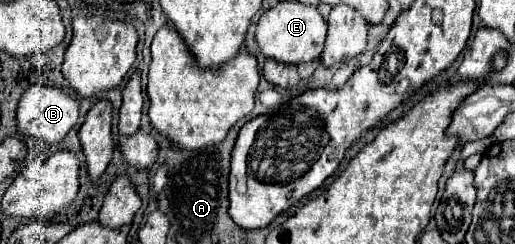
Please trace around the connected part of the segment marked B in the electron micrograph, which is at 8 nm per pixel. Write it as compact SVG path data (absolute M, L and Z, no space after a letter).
M32 85L20 99L18 105L18 133L28 137L40 137L44 141L56 143L60 139L66 137L66 133L74 127L76 119L78 119L78 101L66 93L60 85Z

